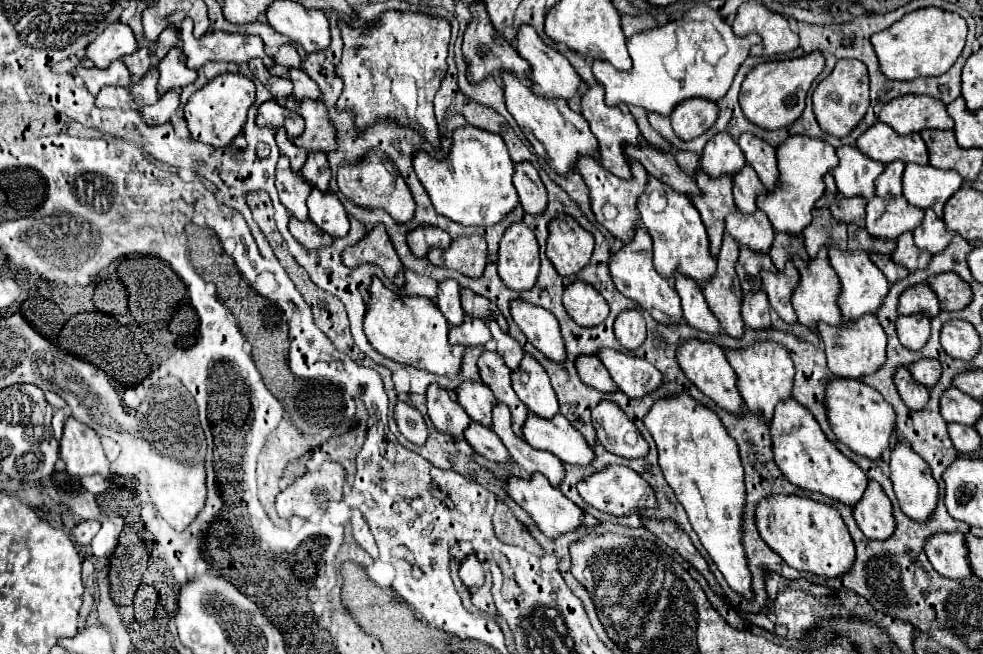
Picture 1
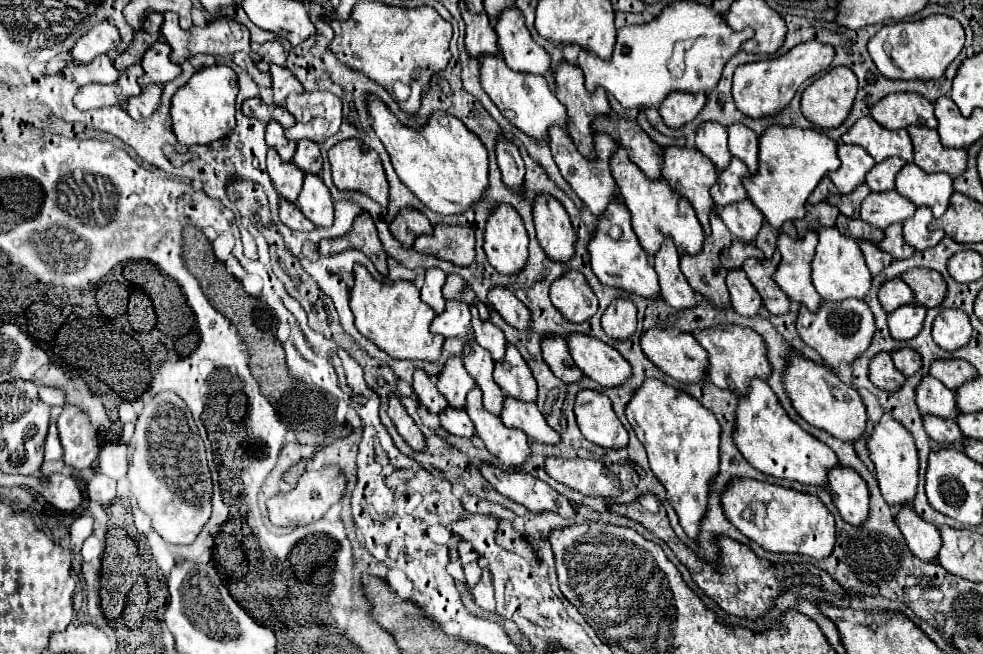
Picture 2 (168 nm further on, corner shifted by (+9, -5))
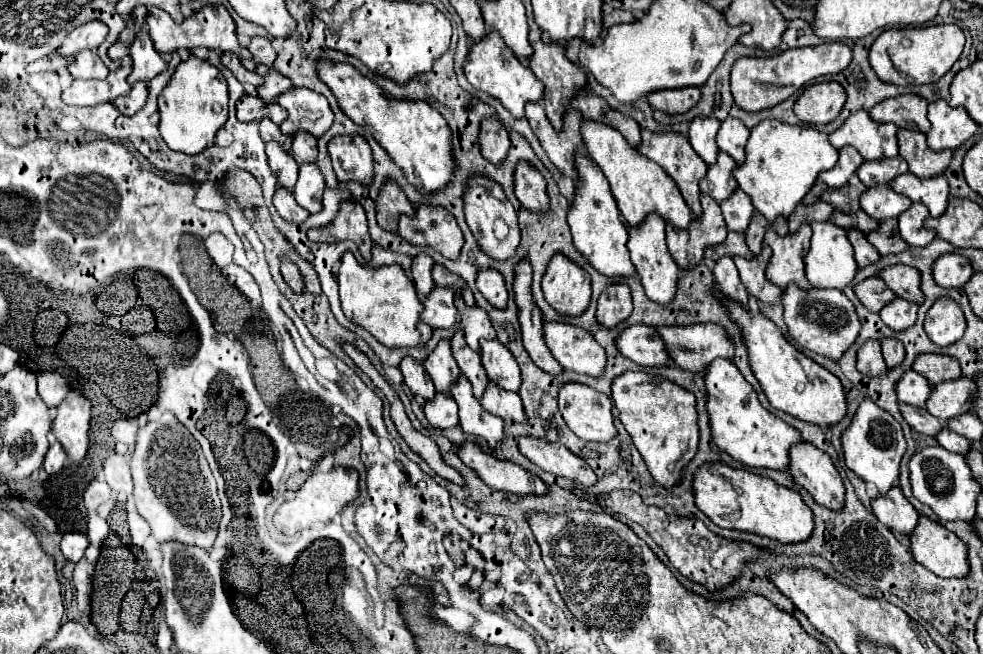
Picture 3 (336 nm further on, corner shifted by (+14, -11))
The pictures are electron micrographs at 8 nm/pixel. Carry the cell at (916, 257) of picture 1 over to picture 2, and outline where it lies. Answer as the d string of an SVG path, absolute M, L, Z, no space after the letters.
M899 223L889 225L889 227L885 229L885 237L883 237L883 241L879 243L879 249L891 253L895 259L907 259L907 257L911 257L911 255L915 253L915 249L905 243Z

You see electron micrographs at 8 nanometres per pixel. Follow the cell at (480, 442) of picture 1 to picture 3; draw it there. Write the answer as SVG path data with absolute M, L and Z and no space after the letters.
M436 393L436 399L424 405L426 419L434 429L452 429L458 427L458 407L452 397Z

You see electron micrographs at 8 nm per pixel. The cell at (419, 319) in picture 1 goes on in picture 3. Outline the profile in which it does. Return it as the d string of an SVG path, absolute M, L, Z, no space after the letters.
M352 253L342 257L342 267L338 271L340 301L344 315L374 335L388 349L424 347L432 337L432 327L420 321L422 301L416 295L412 281L406 277L404 269L398 265L370 269L362 267Z

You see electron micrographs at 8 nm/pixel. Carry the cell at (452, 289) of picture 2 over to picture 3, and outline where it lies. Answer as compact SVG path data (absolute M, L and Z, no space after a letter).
M434 265L434 269L432 269L432 279L434 279L436 287L450 287L454 293L462 291L464 285L466 285L466 283L462 281L462 277L450 273L450 271L448 271L446 267L442 267L442 265Z

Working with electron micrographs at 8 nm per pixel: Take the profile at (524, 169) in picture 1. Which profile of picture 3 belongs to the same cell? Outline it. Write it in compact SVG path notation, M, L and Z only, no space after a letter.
M496 117L482 121L478 143L484 159L492 161L494 165L506 161L506 155L510 151L510 139L508 139L508 131Z

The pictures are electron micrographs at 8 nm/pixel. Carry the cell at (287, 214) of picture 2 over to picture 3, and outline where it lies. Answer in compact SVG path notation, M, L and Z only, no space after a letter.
M280 187L274 195L274 207L280 213L282 219L286 219L288 223L302 223L308 219L308 213L294 201L292 193L286 191L284 187Z

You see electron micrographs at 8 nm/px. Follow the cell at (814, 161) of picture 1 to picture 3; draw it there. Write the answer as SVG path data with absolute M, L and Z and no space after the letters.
M776 119L758 123L746 143L746 161L734 169L738 187L752 199L752 205L770 223L776 217L790 217L802 197L812 189L820 171L836 165L838 151L828 141L828 135L812 127L788 125Z

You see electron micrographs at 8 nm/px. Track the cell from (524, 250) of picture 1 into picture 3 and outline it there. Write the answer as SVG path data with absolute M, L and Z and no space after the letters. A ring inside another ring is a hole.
M480 175L474 177L470 181L470 187L466 189L466 195L464 195L464 213L466 213L466 223L468 223L470 231L474 233L480 249L486 255L490 255L492 259L500 259L500 261L506 261L506 259L510 259L510 257L516 255L516 247L520 243L518 217L516 217L516 211L514 211L512 203L506 199L506 195L504 195L504 191L502 191L502 187L498 183L490 181L486 177L480 177ZM496 219L502 219L508 225L508 229L510 229L508 237L502 239L502 241L496 239L496 235L494 235L494 223L496 223Z

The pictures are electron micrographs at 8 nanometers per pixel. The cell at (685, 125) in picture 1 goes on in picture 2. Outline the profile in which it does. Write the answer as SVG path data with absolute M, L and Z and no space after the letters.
M669 93L669 97L659 105L659 113L669 127L677 129L695 119L703 105L705 93Z

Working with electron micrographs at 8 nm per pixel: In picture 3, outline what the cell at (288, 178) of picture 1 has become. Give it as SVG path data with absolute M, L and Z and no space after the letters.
M276 141L266 143L266 155L268 155L270 169L274 171L274 175L278 179L278 185L292 191L296 185L296 177L298 177L296 161L282 147L278 147Z

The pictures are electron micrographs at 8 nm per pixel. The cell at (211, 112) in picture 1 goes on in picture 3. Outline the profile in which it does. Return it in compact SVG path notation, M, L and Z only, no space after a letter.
M198 57L182 61L172 75L172 81L158 97L160 135L172 151L196 155L214 145L214 137L228 119L228 85L220 69Z

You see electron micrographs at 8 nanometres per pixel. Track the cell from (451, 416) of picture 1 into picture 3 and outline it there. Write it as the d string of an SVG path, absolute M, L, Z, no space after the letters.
M406 357L406 359L400 363L400 371L402 371L402 375L404 375L406 387L408 387L416 397L422 397L424 401L434 399L436 391L434 391L434 385L432 385L430 375L426 375L426 369L424 369L422 363L416 363L414 359Z

